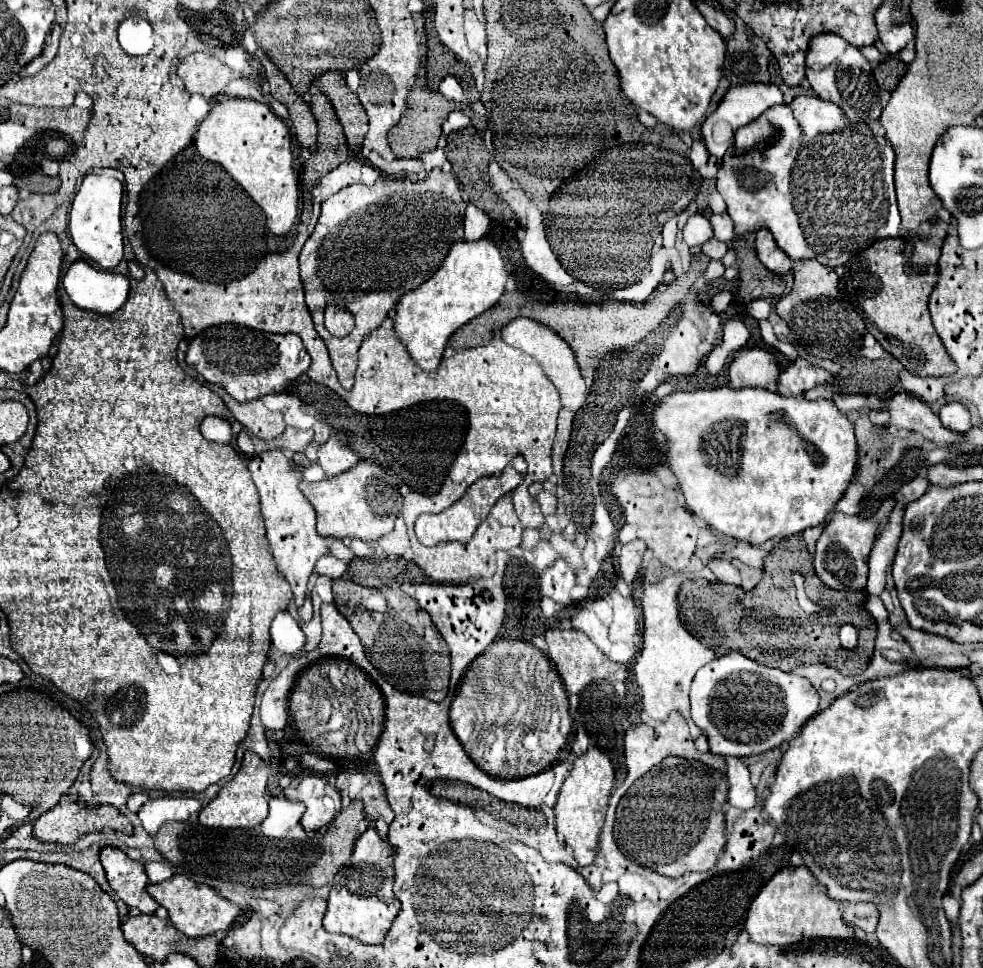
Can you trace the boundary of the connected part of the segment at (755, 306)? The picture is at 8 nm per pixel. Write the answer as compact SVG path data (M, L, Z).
M764 298L752 300L752 302L748 304L748 312L750 312L756 320L766 320L766 318L770 316L770 310L772 310L772 306L770 306L770 302L764 300Z

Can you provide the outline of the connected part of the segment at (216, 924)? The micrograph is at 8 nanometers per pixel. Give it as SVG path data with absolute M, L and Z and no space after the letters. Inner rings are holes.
M178 874L164 882L148 884L146 890L148 890L148 894L154 896L154 900L160 906L164 906L168 910L168 916L170 916L170 922L174 924L174 928L178 928L180 932L184 932L186 936L192 936L192 938L228 930L240 912L238 906L234 906L232 902L222 898L214 888L210 888L206 884L198 884L198 882L194 882L186 876L178 876Z

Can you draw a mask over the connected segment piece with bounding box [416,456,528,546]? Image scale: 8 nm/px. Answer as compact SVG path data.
M516 456L500 474L494 474L494 476L488 476L488 478L480 478L476 480L468 490L466 494L456 500L448 510L440 512L440 514L420 514L418 520L416 520L416 538L424 544L424 546L436 546L440 542L450 542L450 540L456 540L456 542L468 542L476 528L480 526L480 522L488 516L490 508L496 504L496 500L508 492L512 492L526 476L526 460L522 456Z

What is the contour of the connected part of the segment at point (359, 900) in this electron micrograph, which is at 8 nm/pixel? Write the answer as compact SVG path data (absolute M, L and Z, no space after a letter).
M368 826L366 832L356 840L350 864L340 870L328 898L328 910L324 916L324 928L332 934L346 934L364 944L380 944L384 932L392 926L400 912L400 900L392 892L394 884L394 852L374 826Z

